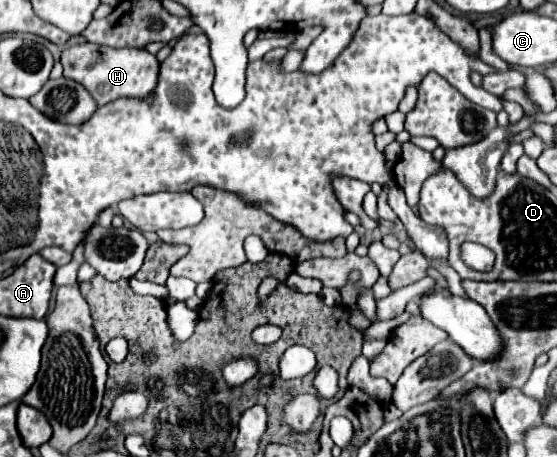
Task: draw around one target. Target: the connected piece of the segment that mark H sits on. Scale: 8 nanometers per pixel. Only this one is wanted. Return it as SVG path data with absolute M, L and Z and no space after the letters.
M78 44L62 52L64 78L80 82L86 90L90 90L92 98L98 106L114 102L118 98L148 98L156 90L160 62L146 50L134 48L108 48L98 44Z

